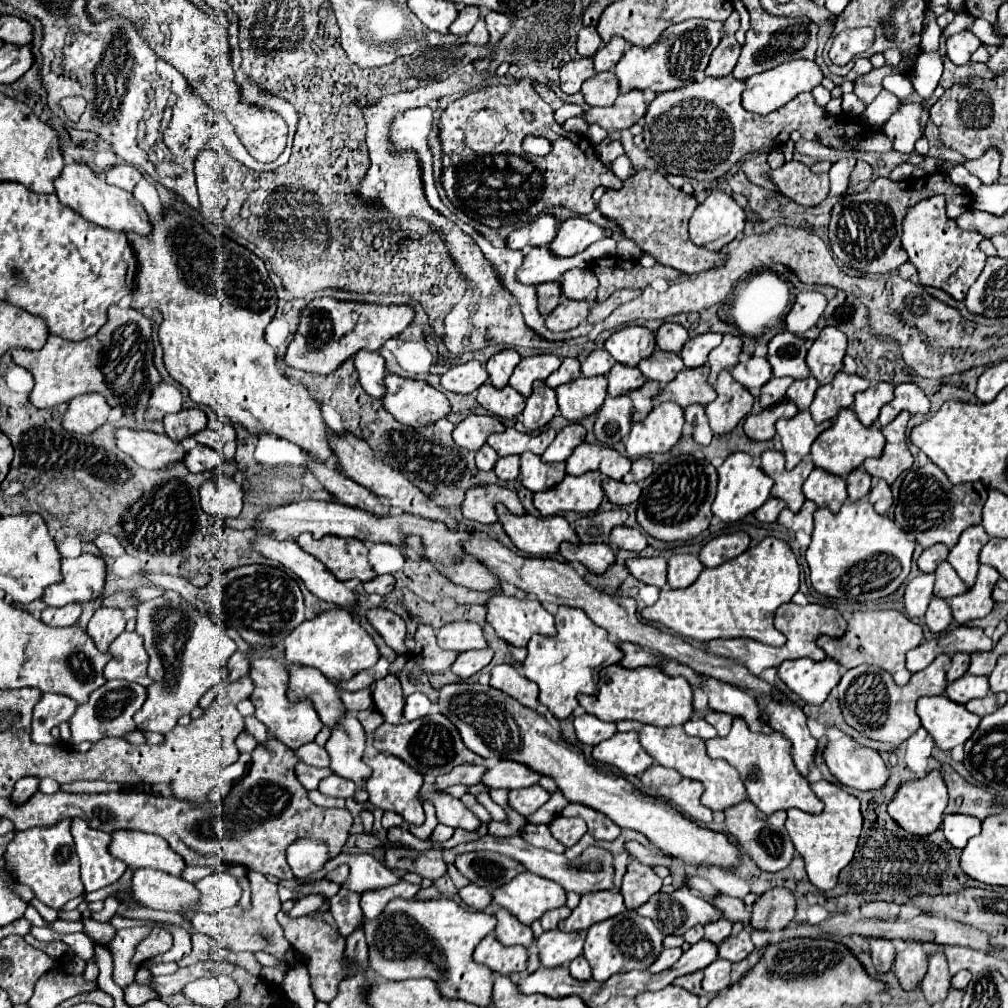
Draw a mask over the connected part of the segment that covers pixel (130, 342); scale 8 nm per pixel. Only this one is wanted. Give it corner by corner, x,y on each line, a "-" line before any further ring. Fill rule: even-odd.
111,306
101,330
81,342
69,342
51,334
41,350
15,348
11,350
11,356
15,364
33,374
35,388
31,392
31,402
37,408
51,408
69,402
79,394
99,392
111,406
123,406
123,410
131,414
135,406
145,406
151,386
161,380
153,366
151,320
133,308
121,310

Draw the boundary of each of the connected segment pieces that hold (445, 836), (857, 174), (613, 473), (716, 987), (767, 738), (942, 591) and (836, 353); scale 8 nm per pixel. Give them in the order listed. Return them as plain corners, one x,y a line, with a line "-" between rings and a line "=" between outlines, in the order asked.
439,823
428,840
431,842
442,843
450,839
453,836
454,831
454,828
=
855,164
849,186
855,186
855,184
859,184
863,180
873,180
873,166
869,166
869,164
=
583,442
567,458
567,474
579,476
589,470
599,470
613,480
623,480
623,476
631,470
631,460
621,456
615,448
=
717,958
713,964
709,964
705,970
705,978
703,978
703,990
717,994
721,990
725,990
731,980
729,980
729,972
731,972
731,962
729,960
721,960
=
743,718
733,720
733,728
727,736
711,738
707,740
707,754
711,758
723,758
733,768
737,768
749,800
765,814
787,810
787,808
799,808
809,814
819,814
823,810
823,802
813,794
809,782
799,774
795,768
793,756
791,756
791,742
777,730
763,734
753,732
=
943,560
937,566
935,576
937,576
937,580
935,580
935,596
939,596
939,598
949,600
949,598
953,598
957,594
963,594
967,590
965,582
957,576
955,568
947,560
=
825,326
807,352
807,366
819,384
829,384
843,366
847,336
835,326

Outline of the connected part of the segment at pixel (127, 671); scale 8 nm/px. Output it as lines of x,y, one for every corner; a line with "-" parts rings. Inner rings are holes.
123,632
111,646
109,654
113,660
105,666
105,678
123,678
141,686
151,686
153,680
147,676
149,656
143,648
143,640
137,632

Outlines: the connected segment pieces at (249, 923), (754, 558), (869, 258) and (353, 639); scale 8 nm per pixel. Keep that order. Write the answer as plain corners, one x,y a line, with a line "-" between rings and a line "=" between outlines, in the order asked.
247,868
247,880
251,886
251,910
249,912
241,912
239,908
229,908
217,914
205,914
205,912
197,912
193,916
193,928
199,934
207,934
211,938
217,940
217,944
221,944
227,950
233,952
269,952
281,960
285,960
285,950
289,948
289,942
283,936
283,928
277,922
277,912
281,910
281,900
277,896
277,884
269,882
265,878
265,874
257,872
257,870
249,870
=
769,536
717,568
703,568
691,586
661,590
659,600
643,608
641,616
647,622
659,622
697,642
709,642
713,638
753,638
763,644
783,646
785,636
773,626
773,614
797,590
799,566
789,544
=
937,172
923,178
907,178
893,182
889,178
877,178
861,194
847,194
839,204
833,206
829,222
829,240
833,254
845,264
859,272
887,274
895,272
907,262
907,252
901,248
901,220
911,206
923,198
943,194
947,200
947,216
957,218
971,208
971,194
955,186
949,174
=
331,608
313,620
299,624
285,640
285,660
289,664
305,664
319,668
329,680
349,680
353,674
367,670
381,658
373,636
345,608

